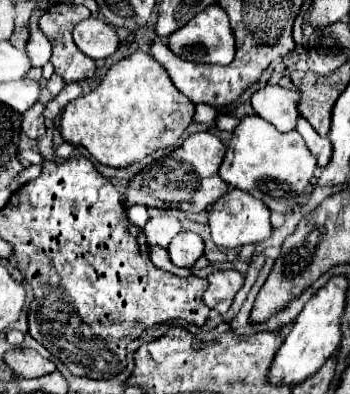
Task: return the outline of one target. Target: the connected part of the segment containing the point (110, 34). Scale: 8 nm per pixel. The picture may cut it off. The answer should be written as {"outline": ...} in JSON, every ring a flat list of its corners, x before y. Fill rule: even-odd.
{"outline":[[87,18,79,22,73,30,73,40,77,48,91,56,93,60,109,58,119,48,119,36,117,30,107,24,103,18]]}

